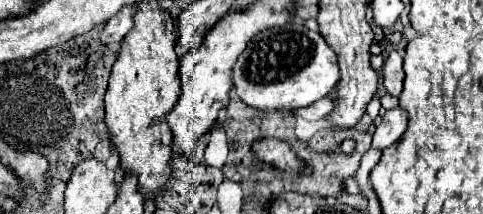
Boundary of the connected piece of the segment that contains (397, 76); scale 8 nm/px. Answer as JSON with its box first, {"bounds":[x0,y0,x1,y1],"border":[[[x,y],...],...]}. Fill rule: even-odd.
{"bounds":[383,50,403,96],"border":[[[395,50],[389,52],[383,64],[383,88],[391,96],[399,96],[403,88],[403,56]]]}

